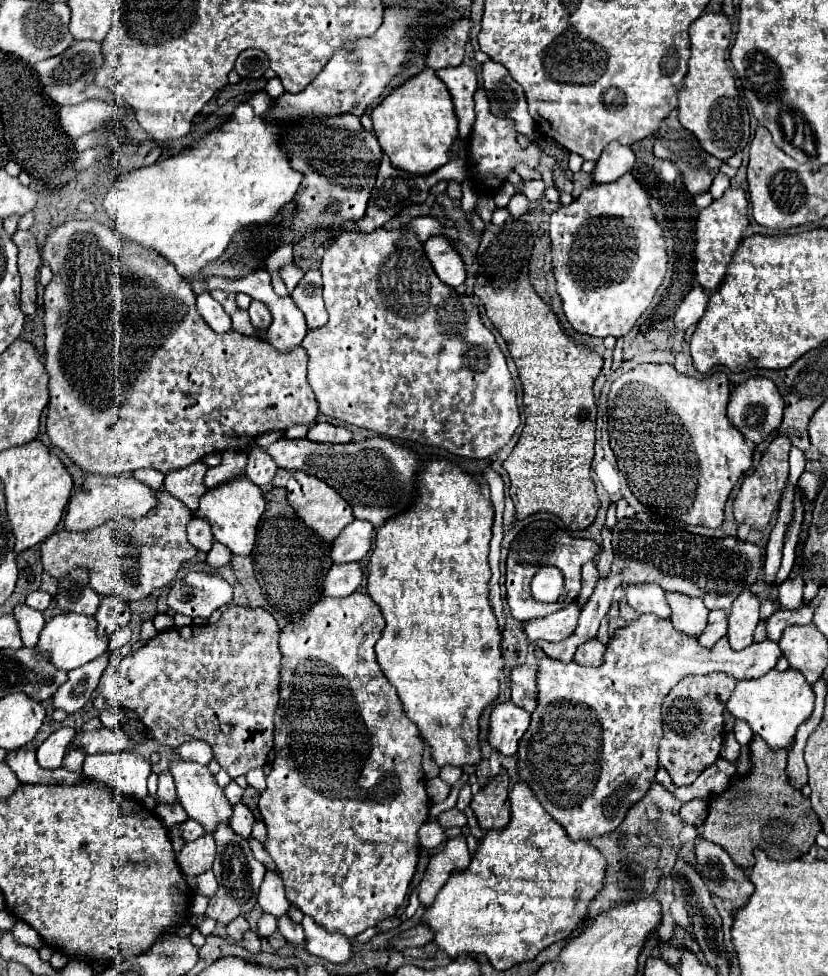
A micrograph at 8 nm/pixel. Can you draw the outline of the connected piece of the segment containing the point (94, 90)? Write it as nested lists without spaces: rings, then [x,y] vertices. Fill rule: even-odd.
[[[79,40],[73,42],[65,52],[45,58],[37,64],[31,64],[31,68],[35,70],[45,94],[57,104],[57,106],[65,106],[65,104],[79,104],[83,100],[89,98],[97,98],[97,100],[105,100],[105,102],[113,102],[115,94],[109,94],[107,90],[101,90],[95,86],[95,74],[97,70],[103,66],[105,58],[103,58],[103,50],[99,42],[89,42],[89,40]]]

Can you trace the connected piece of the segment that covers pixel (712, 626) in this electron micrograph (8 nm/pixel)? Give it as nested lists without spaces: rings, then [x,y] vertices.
[[[711,610],[709,618],[707,618],[707,626],[699,634],[697,640],[703,648],[711,648],[725,634],[727,634],[727,612],[725,610]]]

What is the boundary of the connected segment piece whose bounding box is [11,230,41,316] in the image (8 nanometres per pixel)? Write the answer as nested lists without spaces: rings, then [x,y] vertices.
[[[17,230],[13,236],[13,242],[19,248],[19,276],[21,276],[21,306],[27,306],[27,316],[35,314],[35,282],[37,282],[37,270],[41,264],[39,258],[39,246],[35,242],[35,236],[31,230]]]

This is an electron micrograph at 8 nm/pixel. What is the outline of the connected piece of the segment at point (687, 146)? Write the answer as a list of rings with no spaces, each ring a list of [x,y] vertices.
[[[673,110],[673,112],[669,114],[669,118],[665,118],[665,120],[661,122],[659,130],[655,132],[653,154],[655,154],[657,158],[661,158],[661,160],[673,162],[673,164],[681,170],[683,182],[685,182],[685,186],[687,186],[687,190],[689,190],[691,194],[705,192],[705,190],[711,186],[713,178],[717,176],[719,166],[723,164],[719,158],[713,158],[711,154],[707,154],[707,152],[699,146],[697,138],[695,138],[689,130],[685,130],[685,128],[681,126],[681,122],[677,120],[677,110]]]

